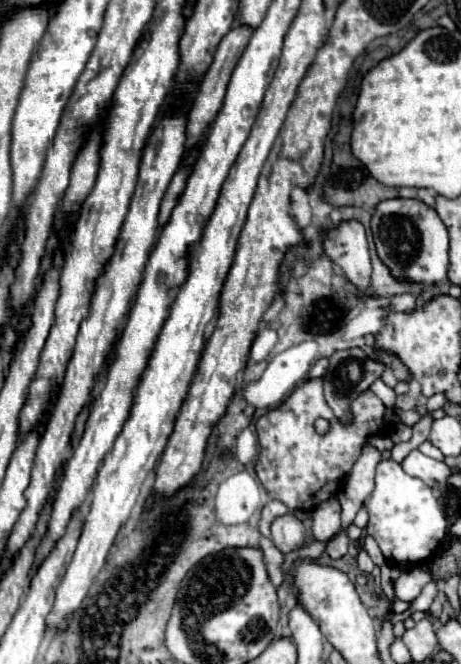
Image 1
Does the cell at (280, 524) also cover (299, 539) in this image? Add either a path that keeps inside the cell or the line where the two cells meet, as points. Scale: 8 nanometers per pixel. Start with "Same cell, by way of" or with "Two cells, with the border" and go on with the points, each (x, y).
Same cell, by way of (287, 525)

